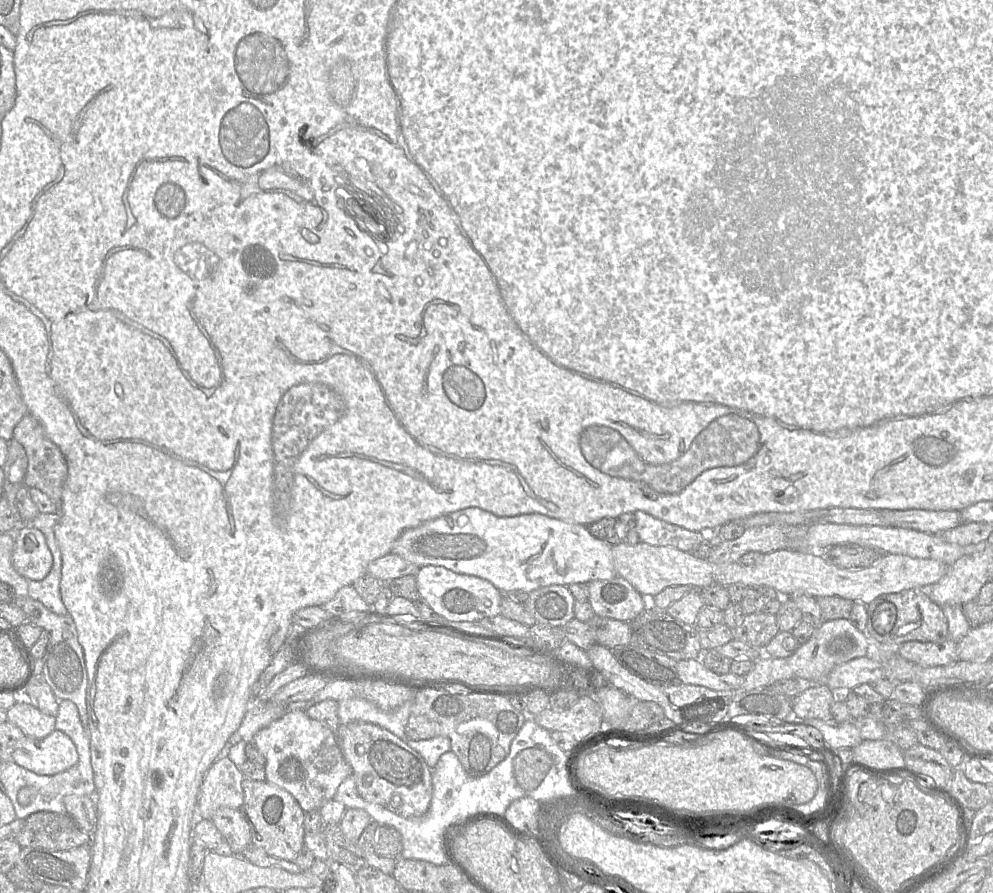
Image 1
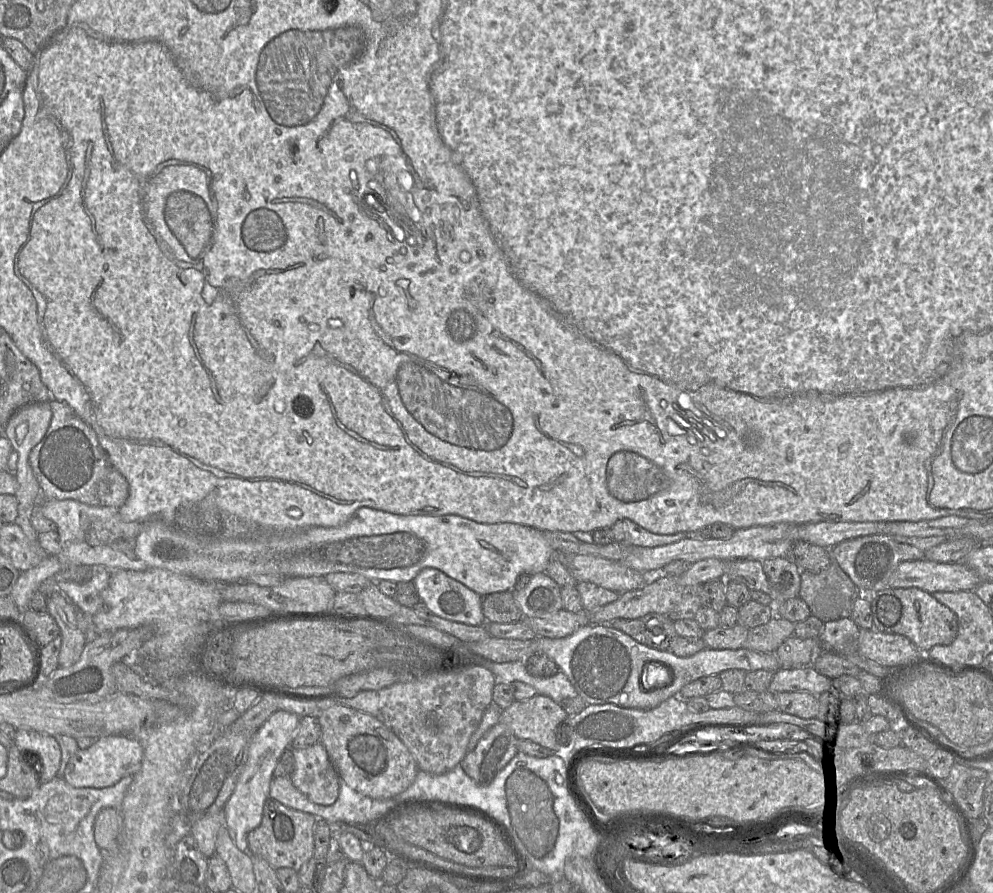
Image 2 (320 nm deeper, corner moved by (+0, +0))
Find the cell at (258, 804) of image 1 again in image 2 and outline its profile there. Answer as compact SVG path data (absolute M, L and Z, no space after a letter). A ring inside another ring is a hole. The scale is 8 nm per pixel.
M268 798L263 806L260 825L247 835L248 853L259 857L277 870L291 868L299 871L302 865L314 858L314 834L317 818L307 812L299 811Z

